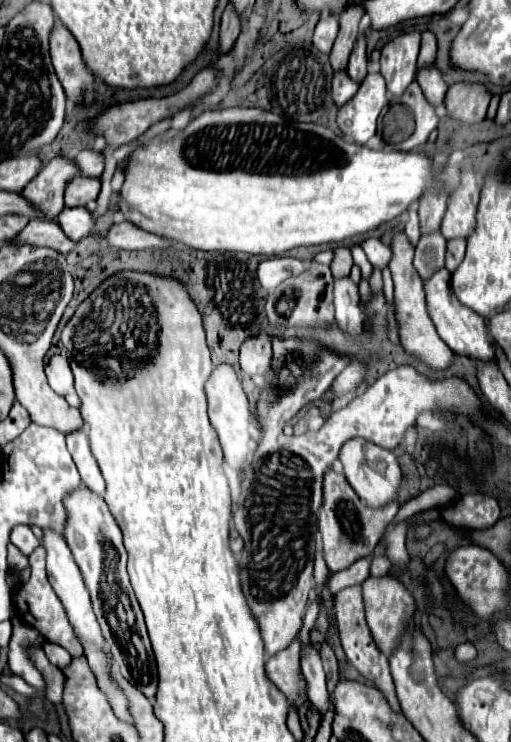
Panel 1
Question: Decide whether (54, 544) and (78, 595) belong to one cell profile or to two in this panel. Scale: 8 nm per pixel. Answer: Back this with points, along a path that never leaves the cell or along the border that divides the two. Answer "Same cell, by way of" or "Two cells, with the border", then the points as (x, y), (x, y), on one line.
Same cell, by way of (63, 557)

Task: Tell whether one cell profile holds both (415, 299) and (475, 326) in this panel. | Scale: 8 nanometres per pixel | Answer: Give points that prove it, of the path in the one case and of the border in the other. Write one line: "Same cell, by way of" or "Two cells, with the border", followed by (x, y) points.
Two cells, with the border (422, 278), (429, 317), (433, 320), (439, 337), (445, 341), (454, 353)

